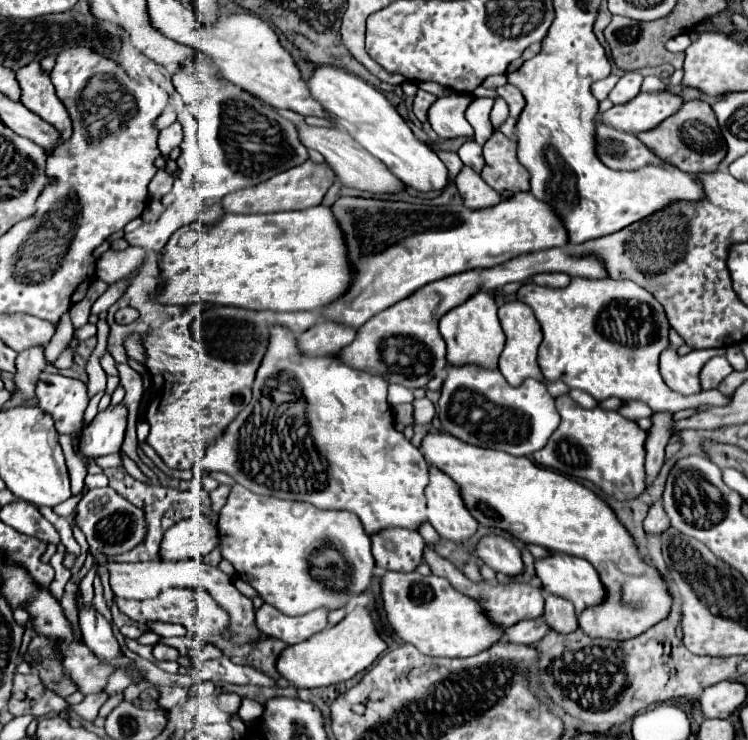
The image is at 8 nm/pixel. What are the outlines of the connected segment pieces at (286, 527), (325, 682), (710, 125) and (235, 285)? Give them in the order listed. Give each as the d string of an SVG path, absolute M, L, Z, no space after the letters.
M235 484L219 514L219 532L221 556L233 564L239 578L259 592L263 602L287 616L301 616L317 608L343 608L351 596L365 592L373 578L375 560L371 554L371 538L365 534L359 518L351 512L319 510L307 502L259 496Z
M357 606L349 612L337 626L325 628L319 634L313 634L307 642L299 642L287 646L275 662L275 668L281 678L285 678L295 688L319 688L345 682L369 668L373 660L387 648L387 644L379 638L375 624L367 612L367 608Z
M691 100L683 102L683 106L665 122L655 126L653 130L639 132L637 138L653 152L657 154L663 162L679 168L681 172L687 174L699 174L699 172L713 172L721 158L725 156L725 142L719 134L717 118L711 110L711 106L703 100Z
M313 206L297 212L277 212L277 214L257 214L257 216L241 216L241 214L223 214L215 224L203 226L201 222L193 222L191 226L179 228L165 248L159 252L159 278L163 286L159 284L153 302L165 304L165 306L191 306L191 304L223 304L223 306L239 306L249 310L273 310L273 312L295 312L295 310L319 310L327 306L327 302L333 302L339 298L339 294L347 292L347 286L351 282L351 266L347 266L347 248L343 246L343 232L339 230L339 224L335 222L335 216L331 214L329 206Z

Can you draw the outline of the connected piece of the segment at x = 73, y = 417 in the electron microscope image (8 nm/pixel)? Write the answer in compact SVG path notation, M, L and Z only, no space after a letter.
M43 372L35 394L39 398L39 406L55 418L57 432L79 432L81 418L89 402L87 386L81 380Z

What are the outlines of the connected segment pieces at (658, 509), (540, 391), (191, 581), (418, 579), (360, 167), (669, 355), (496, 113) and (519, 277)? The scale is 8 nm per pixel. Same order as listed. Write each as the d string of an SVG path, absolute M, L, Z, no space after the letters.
M659 500L659 502L655 502L655 506L651 506L651 510L649 510L649 514L647 514L645 522L643 522L643 530L647 534L661 536L667 528L669 528L669 518L667 518L667 514L663 510L661 500Z
M447 366L447 380L439 398L439 420L441 428L455 438L511 456L531 456L541 450L559 426L555 400L541 382L529 378L523 386L513 388L497 370L483 370L479 366Z
M99 558L103 566L107 566L111 574L111 590L117 598L127 600L147 600L157 598L163 588L205 588L213 600L229 614L229 626L223 636L235 644L255 644L263 640L263 632L257 628L253 618L253 602L243 596L231 582L227 574L219 568L203 564L201 560L183 560L183 562L135 562L135 564L109 564L107 558Z
M385 572L381 576L381 598L395 634L427 656L465 658L479 654L479 650L485 650L503 636L503 630L487 620L483 608L475 600L459 594L447 580L433 574Z
M261 102L263 106L275 110L281 118L289 120L295 128L297 128L297 134L299 134L299 140L305 148L313 148L317 150L323 158L325 158L325 164L335 172L337 180L343 182L345 186L353 186L353 188L359 188L359 190L367 190L367 192L373 192L373 194L383 194L383 192L399 192L403 190L403 182L399 182L389 170L387 166L383 166L383 162L379 162L375 156L367 154L363 148L357 146L357 142L345 132L345 130L339 130L339 128L317 128L317 126L309 126L301 114L293 114L291 110L279 110L279 108L273 108L271 104L267 102Z
M667 348L661 354L659 368L665 384L679 394L699 394L701 380L699 374L704 366L714 356L724 356L726 348L695 349L687 356L679 356L673 348Z
M495 98L495 104L493 104L493 110L491 110L491 122L495 128L499 128L505 118L509 116L509 110L507 110L507 104L501 100L501 98Z
M549 248L541 252L521 254L519 258L511 258L509 262L503 262L493 268L459 272L449 278L429 282L419 290L415 290L411 296L393 304L391 308L375 314L357 330L355 340L339 352L339 360L355 370L365 370L369 374L383 376L387 378L389 384L401 384L411 390L425 388L427 382L447 366L445 340L437 330L439 318L451 308L463 304L467 298L471 298L471 294L479 290L491 292L497 286L503 286L509 282L523 282L523 280L527 282L533 274L541 274L541 272L565 272L569 276L581 276L581 278L607 276L599 260L593 260L591 256L571 258L565 248Z

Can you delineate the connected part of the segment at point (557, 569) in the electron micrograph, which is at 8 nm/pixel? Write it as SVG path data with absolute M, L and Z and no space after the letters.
M551 552L549 558L543 558L543 560L537 560L537 562L535 562L535 570L537 570L537 576L539 576L539 580L541 580L541 586L543 586L549 594L567 598L567 600L575 606L575 612L577 612L577 614L581 614L585 608L603 604L605 598L607 598L607 588L603 586L599 574L597 574L595 568L593 568L587 560L583 560L583 558L575 558L575 556Z

